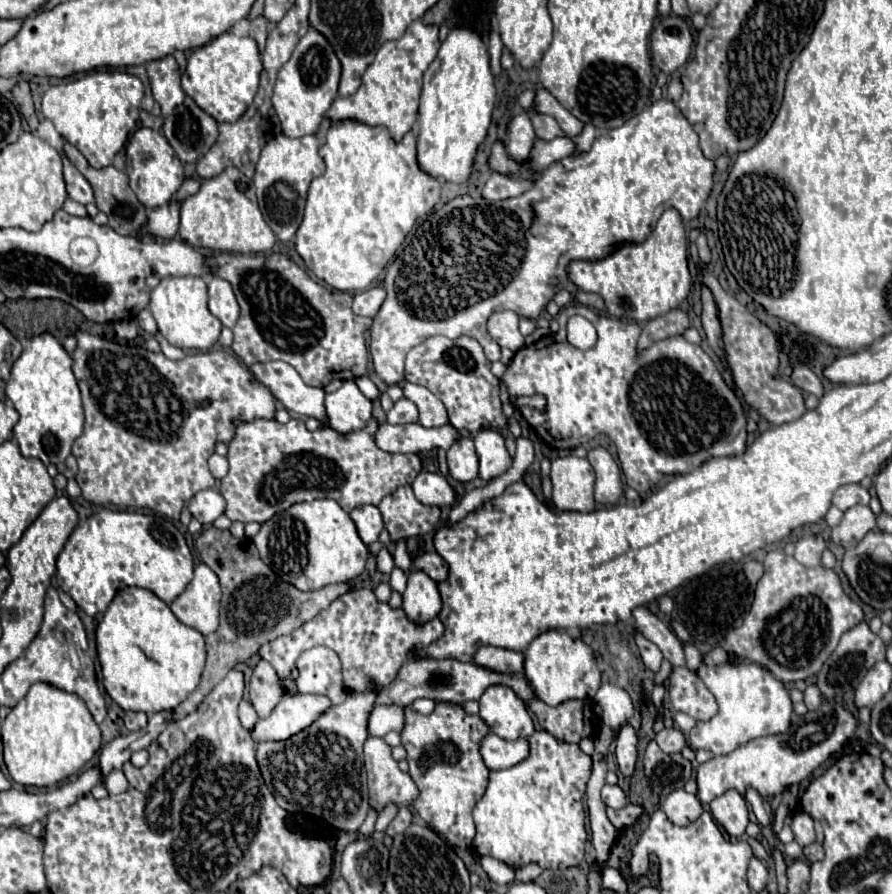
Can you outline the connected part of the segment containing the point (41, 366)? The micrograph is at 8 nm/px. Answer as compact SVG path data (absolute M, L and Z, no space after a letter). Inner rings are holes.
M40 334L30 340L30 346L24 348L20 358L12 366L12 376L6 382L6 396L14 404L16 412L20 414L18 424L14 426L14 440L20 446L20 452L26 458L38 458L48 464L64 464L64 460L70 456L70 448L74 440L82 434L84 428L84 410L80 402L80 390L76 384L76 378L72 374L72 360L70 354L62 348L62 344L52 334Z

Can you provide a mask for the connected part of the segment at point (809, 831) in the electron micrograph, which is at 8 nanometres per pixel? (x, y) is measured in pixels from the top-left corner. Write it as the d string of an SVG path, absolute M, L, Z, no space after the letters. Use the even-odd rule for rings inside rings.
M798 812L794 814L792 818L792 832L794 832L794 840L804 848L808 844L812 844L816 838L814 838L814 822L812 822L812 816L806 814L806 812Z

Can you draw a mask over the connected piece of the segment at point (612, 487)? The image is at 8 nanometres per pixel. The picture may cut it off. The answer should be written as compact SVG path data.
M602 446L588 450L586 460L592 464L596 474L594 498L598 504L616 504L622 494L622 478L620 468L610 456L610 452Z

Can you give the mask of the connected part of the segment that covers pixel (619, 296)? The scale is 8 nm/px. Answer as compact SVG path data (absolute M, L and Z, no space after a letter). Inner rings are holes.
M668 208L644 242L622 242L602 260L574 260L568 264L568 278L584 292L596 292L616 318L648 322L666 310L676 308L692 288L688 270L688 238L684 220L676 208Z

